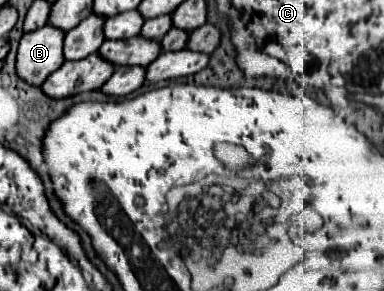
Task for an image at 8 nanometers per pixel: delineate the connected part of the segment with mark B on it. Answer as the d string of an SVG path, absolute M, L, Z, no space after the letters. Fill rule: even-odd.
M49 24L35 32L23 34L17 50L17 76L31 86L41 86L47 76L59 70L65 62L63 36L65 32Z

